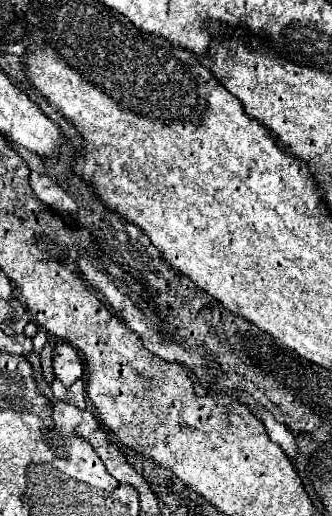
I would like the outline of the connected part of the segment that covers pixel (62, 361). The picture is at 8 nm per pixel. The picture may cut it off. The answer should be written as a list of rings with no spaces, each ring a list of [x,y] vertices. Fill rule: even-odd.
[[[57,344],[53,350],[53,372],[55,378],[59,378],[63,386],[69,388],[85,372],[85,360],[81,352],[71,344]]]

